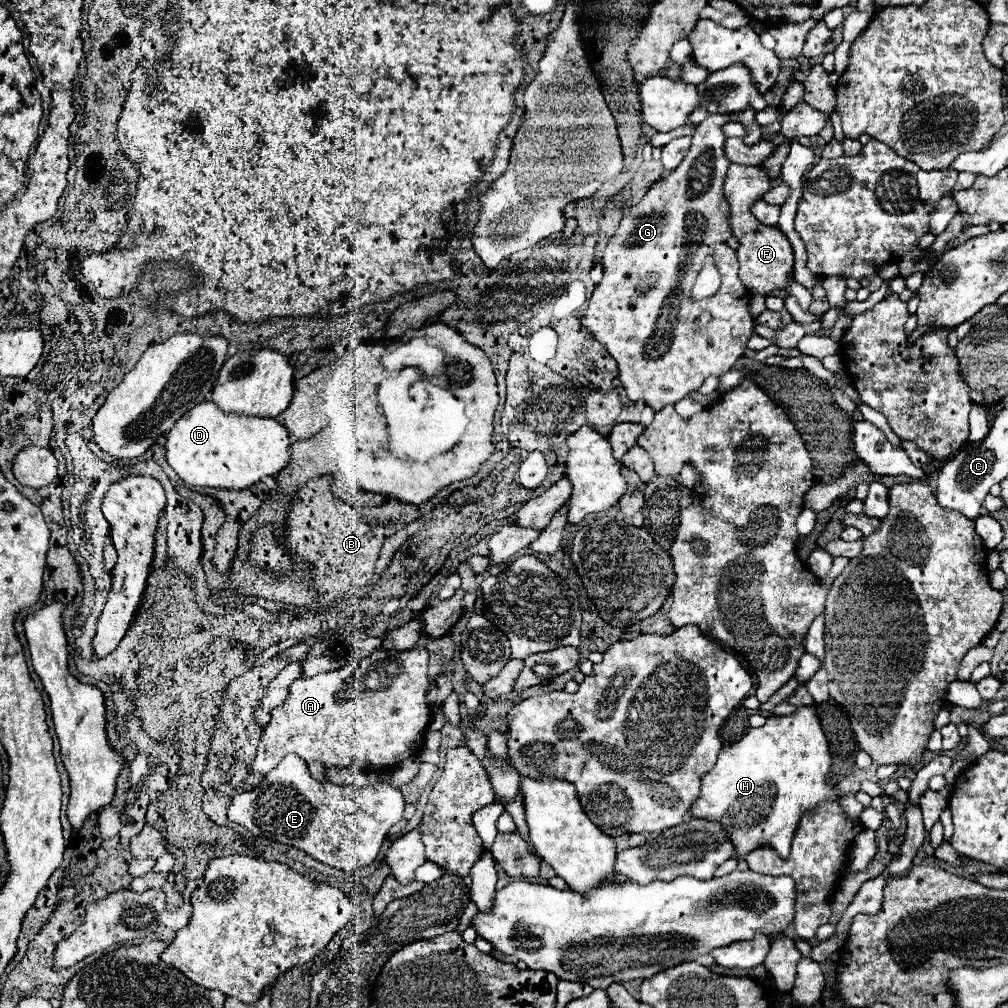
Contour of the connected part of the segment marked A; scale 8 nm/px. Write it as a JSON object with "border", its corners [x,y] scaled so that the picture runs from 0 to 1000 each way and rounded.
{"border":[[[376,643],[376,645],[372,645],[366,653],[360,653],[360,655],[350,657],[350,659],[346,657],[346,659],[342,659],[342,661],[336,663],[336,665],[320,667],[320,669],[314,669],[314,671],[311,671],[311,673],[297,673],[297,675],[293,675],[293,677],[289,679],[289,683],[287,683],[287,694],[285,694],[281,700],[277,700],[277,702],[271,704],[269,716],[267,716],[267,718],[263,720],[263,724],[261,724],[261,730],[259,730],[259,736],[257,736],[257,742],[255,742],[255,752],[253,752],[253,756],[251,756],[251,764],[253,764],[255,768],[263,770],[263,768],[269,766],[271,762],[275,762],[275,758],[277,758],[277,756],[281,754],[281,750],[285,750],[287,746],[299,750],[305,758],[309,758],[309,756],[318,756],[322,762],[346,762],[353,760],[366,762],[366,764],[374,764],[374,766],[386,766],[386,764],[390,764],[394,758],[398,758],[400,754],[404,754],[404,752],[408,752],[408,750],[412,748],[410,738],[416,738],[416,746],[418,746],[420,732],[422,732],[422,724],[424,724],[424,720],[426,720],[426,716],[428,716],[428,708],[430,708],[430,706],[428,706],[428,698],[426,698],[426,694],[424,694],[424,687],[426,687],[426,683],[428,683],[428,673],[426,673],[426,669],[424,669],[424,657],[426,657],[426,645],[422,645],[422,643],[410,643],[410,645],[404,645],[404,647],[392,647],[392,645],[384,647],[384,645]]]}

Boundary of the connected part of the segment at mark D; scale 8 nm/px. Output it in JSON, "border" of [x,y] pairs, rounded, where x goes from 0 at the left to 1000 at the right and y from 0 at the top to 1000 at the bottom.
{"border":[[[211,399],[189,405],[164,431],[164,454],[188,484],[239,486],[255,480],[263,472],[273,472],[287,460],[287,431],[271,415],[251,415],[225,411]]]}

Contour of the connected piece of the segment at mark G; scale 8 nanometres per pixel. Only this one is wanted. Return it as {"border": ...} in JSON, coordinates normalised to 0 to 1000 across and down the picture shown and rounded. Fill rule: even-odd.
{"border":[[[699,117],[693,123],[693,131],[688,133],[686,149],[678,157],[678,161],[662,175],[648,181],[642,192],[632,202],[620,208],[612,230],[600,244],[598,278],[588,288],[582,310],[576,317],[576,321],[586,327],[590,337],[596,339],[602,349],[612,357],[614,377],[624,397],[638,397],[648,407],[656,407],[662,401],[674,399],[684,389],[691,387],[701,377],[701,373],[715,373],[725,367],[731,355],[739,349],[741,337],[747,331],[749,317],[741,306],[745,292],[741,292],[741,286],[731,274],[733,262],[729,248],[721,244],[721,238],[725,236],[725,226],[721,220],[723,202],[717,194],[717,179],[723,167],[723,159],[717,151],[719,135],[715,131],[715,125],[719,121],[725,121],[725,117]],[[701,256],[707,256],[713,266],[715,286],[713,290],[709,290],[709,294],[703,294],[701,298],[686,298],[689,274],[693,272],[693,266],[697,266]],[[638,274],[648,276],[642,290],[634,290],[634,280],[638,278]],[[697,308],[705,310],[707,317],[701,325],[691,327],[688,319]]]}

